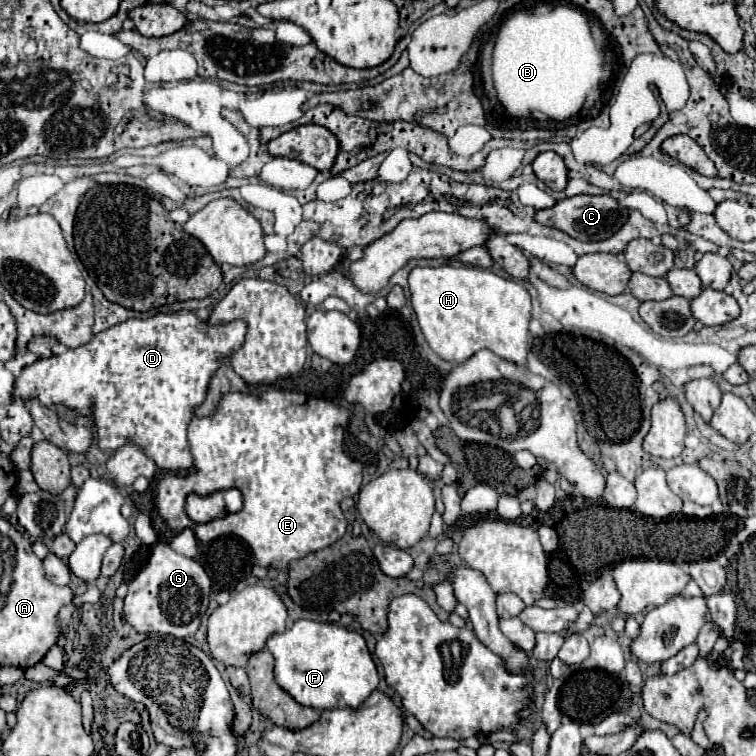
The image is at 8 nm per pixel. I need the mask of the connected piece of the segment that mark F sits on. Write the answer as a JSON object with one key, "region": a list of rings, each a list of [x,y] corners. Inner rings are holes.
{"region":[[[297,620],[289,630],[271,636],[267,650],[275,656],[275,682],[301,706],[319,710],[357,708],[379,684],[365,638],[341,624]]]}

